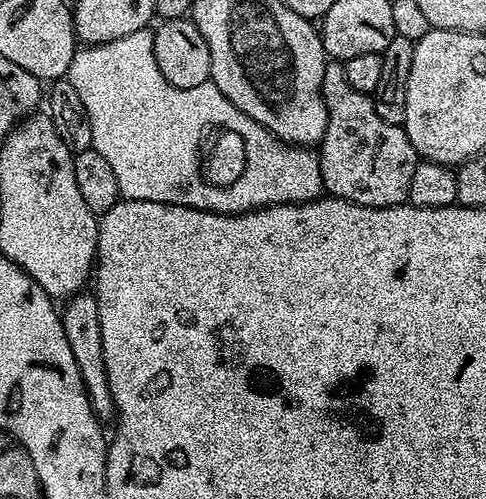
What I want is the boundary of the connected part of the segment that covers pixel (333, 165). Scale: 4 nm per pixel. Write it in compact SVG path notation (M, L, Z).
M326 61L321 95L325 97L327 104L327 132L319 143L325 194L354 202L356 206L383 208L384 206L402 205L409 197L411 176L415 173L419 161L411 140L407 140L404 126L387 124L387 120L383 120L383 116L379 116L379 112L375 112L372 97L363 92L355 92L355 88L351 88L343 62Z

